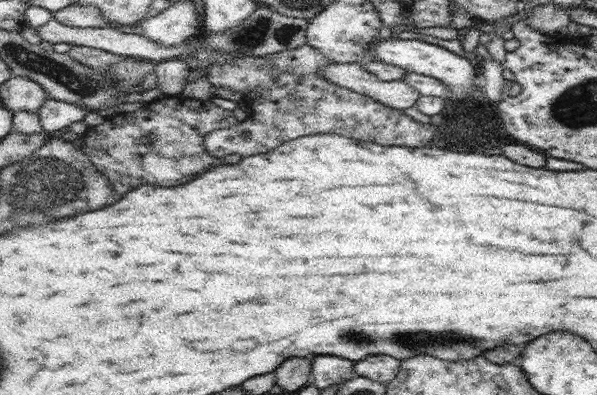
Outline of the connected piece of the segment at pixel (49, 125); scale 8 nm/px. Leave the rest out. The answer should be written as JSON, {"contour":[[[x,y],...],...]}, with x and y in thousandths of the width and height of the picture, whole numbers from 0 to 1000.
{"contour":[[[79,251],[75,271],[65,281],[69,296],[69,316],[79,337],[92,337],[92,332],[109,332],[116,327],[122,311],[139,311],[139,301],[149,291],[152,281],[122,261],[106,261],[99,251]]]}

